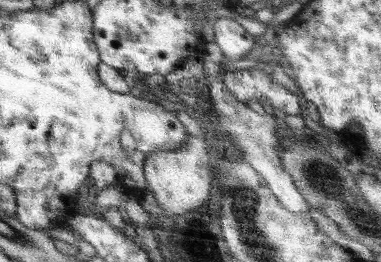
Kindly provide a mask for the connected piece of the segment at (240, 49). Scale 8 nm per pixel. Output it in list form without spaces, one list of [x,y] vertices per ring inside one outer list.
[[[218,18],[213,24],[213,31],[224,60],[240,61],[254,47],[254,37],[230,18]]]

